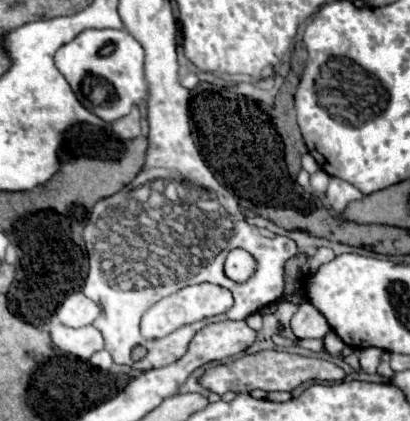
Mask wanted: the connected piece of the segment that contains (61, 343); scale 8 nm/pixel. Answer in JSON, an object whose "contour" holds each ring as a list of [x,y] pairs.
{"contour":[[[51,325],[49,335],[55,347],[79,359],[89,359],[95,351],[103,349],[101,333],[93,325],[79,327],[79,329],[73,329],[67,325]]]}

